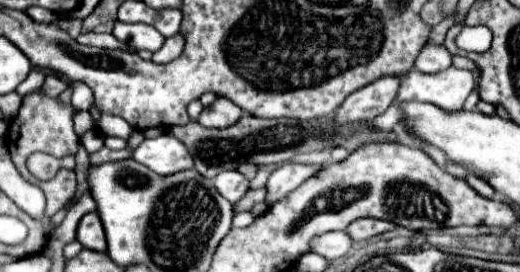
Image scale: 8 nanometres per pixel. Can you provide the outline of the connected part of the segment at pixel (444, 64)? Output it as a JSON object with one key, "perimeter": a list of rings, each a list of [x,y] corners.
{"perimeter":[[[426,43],[416,59],[416,69],[422,73],[438,73],[452,65],[452,53],[444,45]]]}

